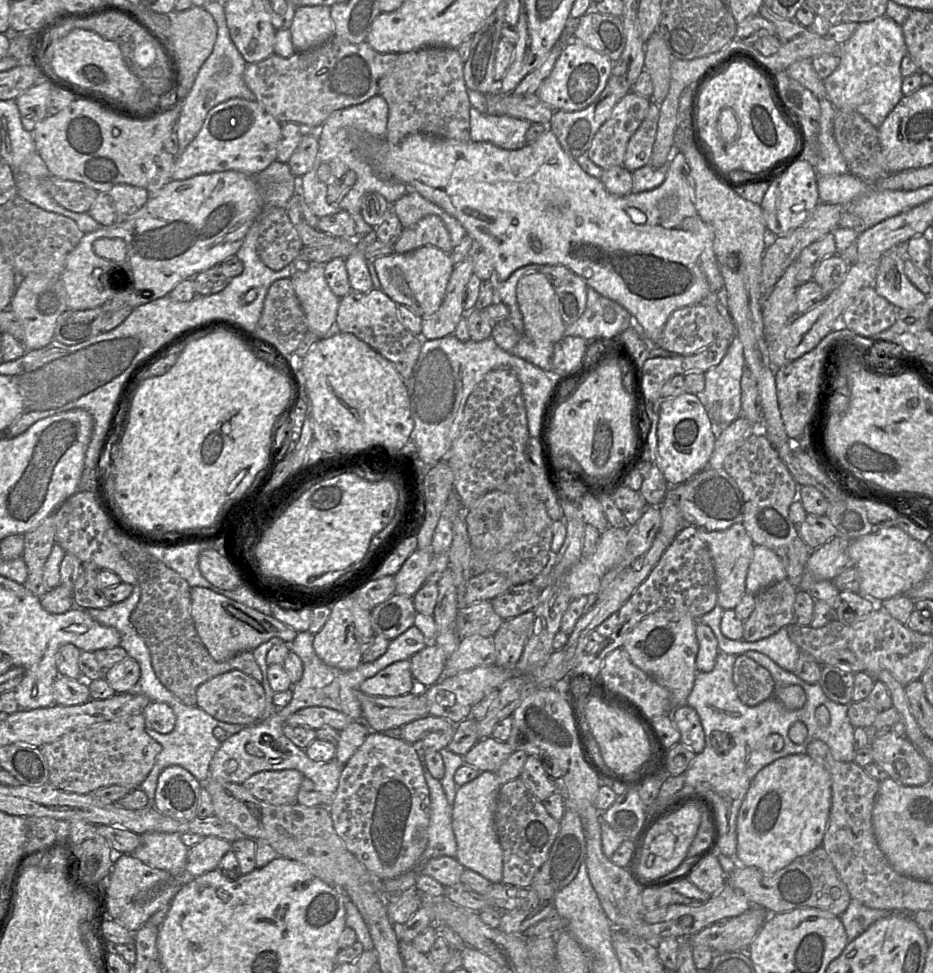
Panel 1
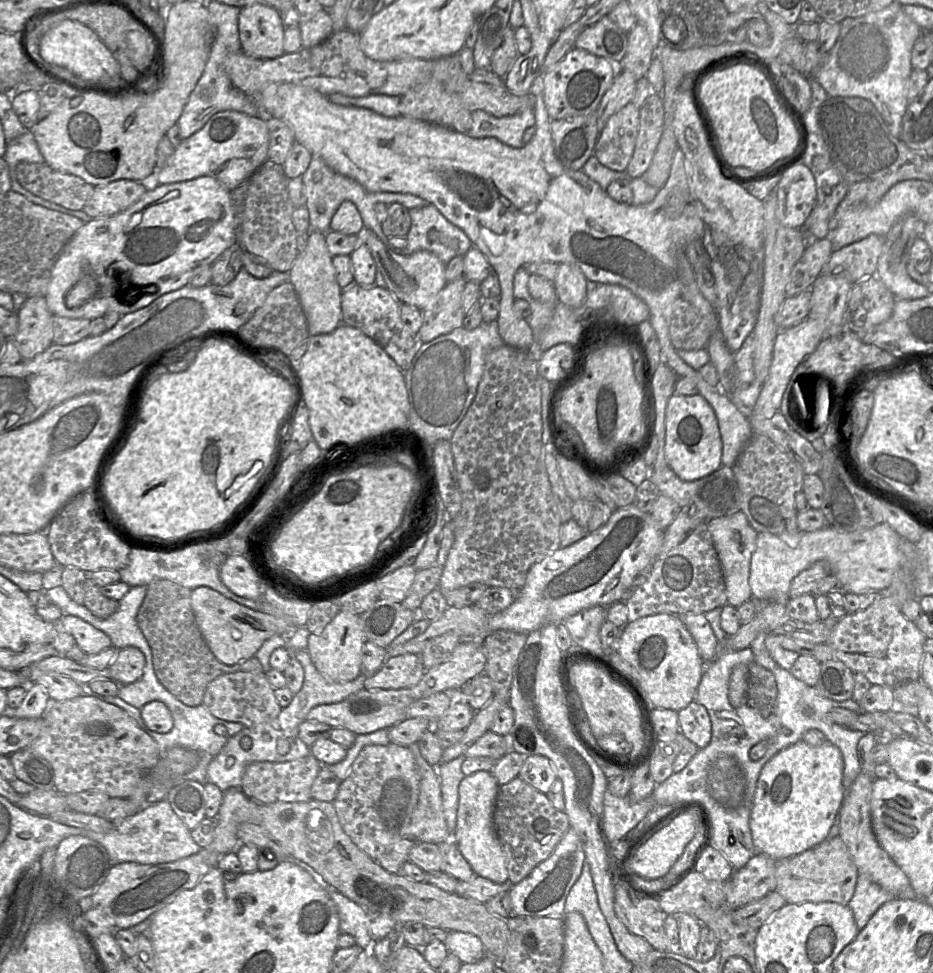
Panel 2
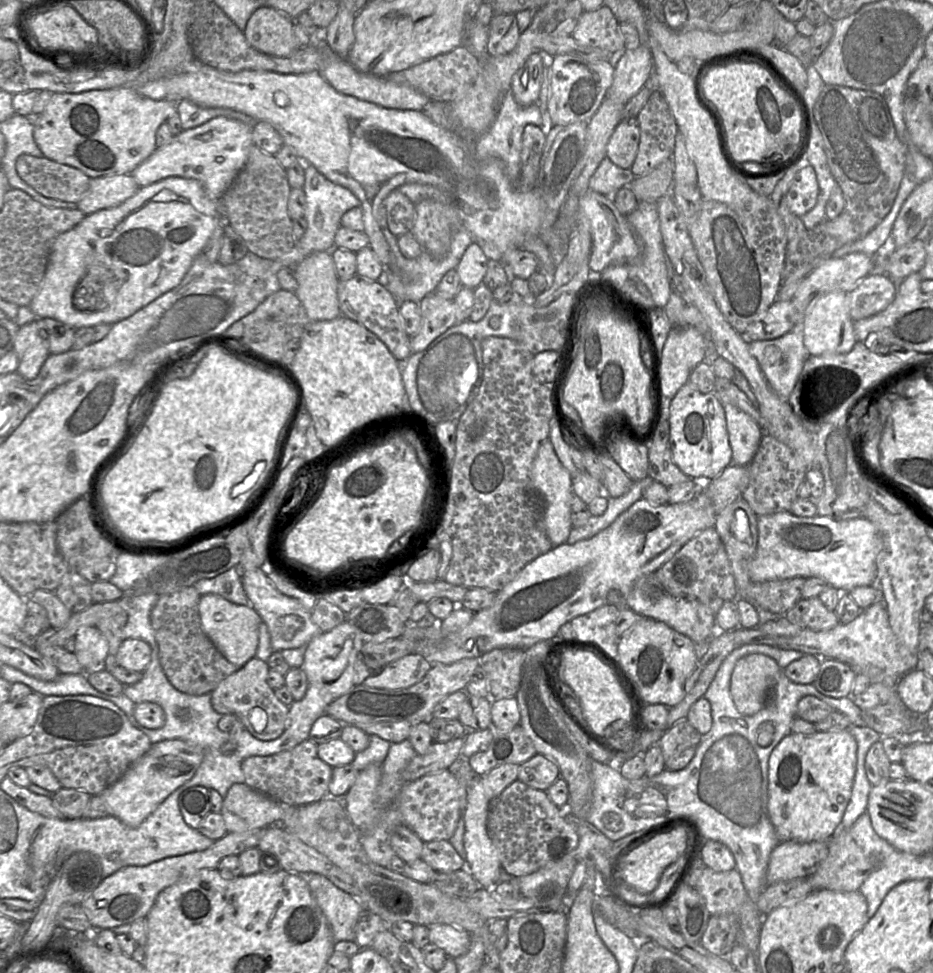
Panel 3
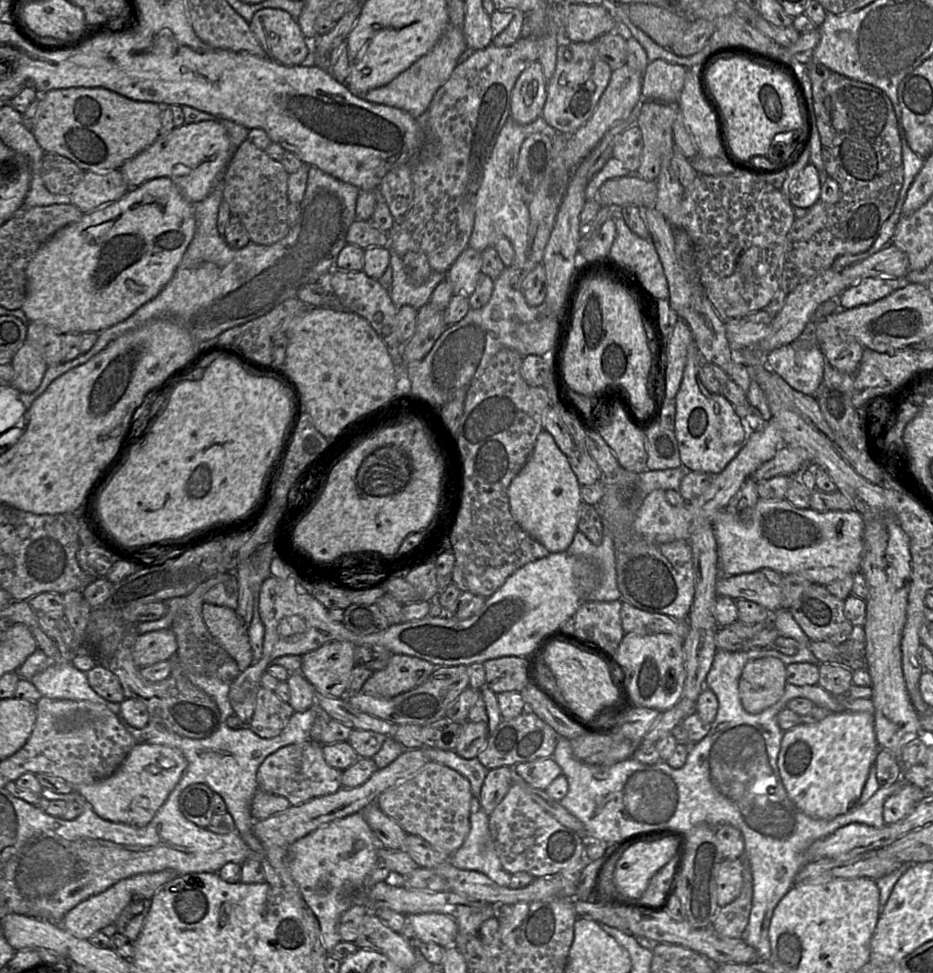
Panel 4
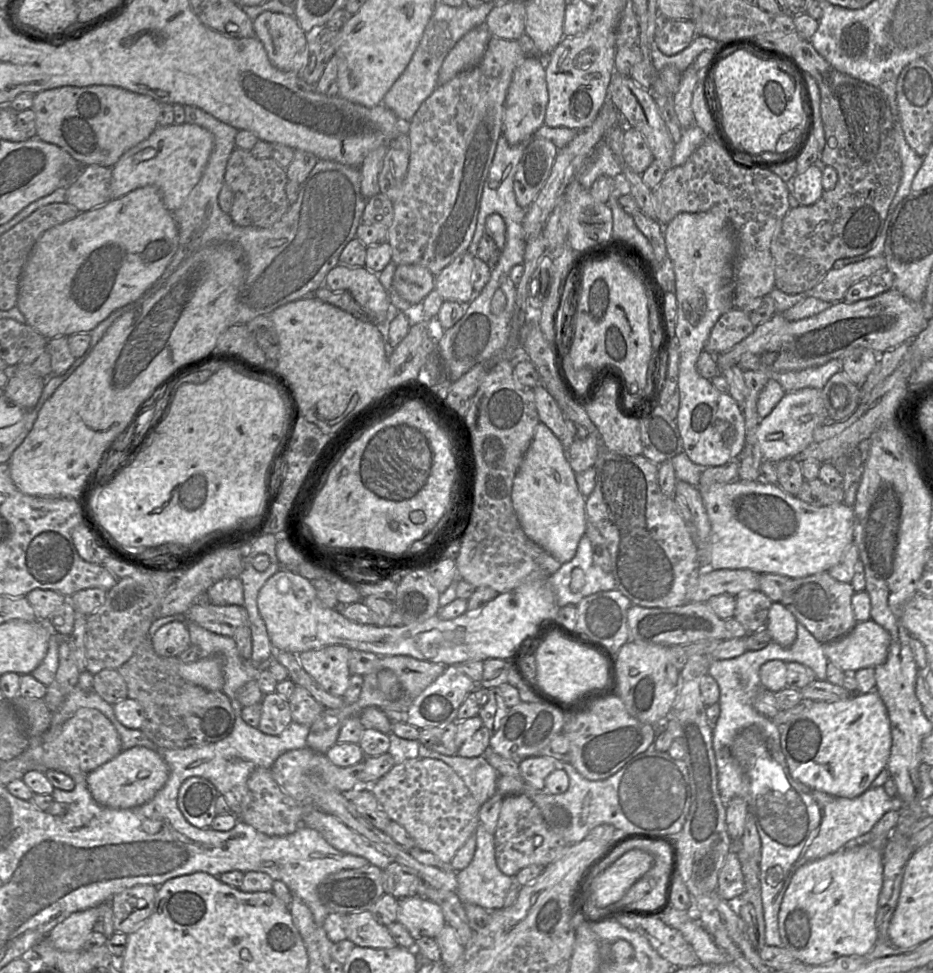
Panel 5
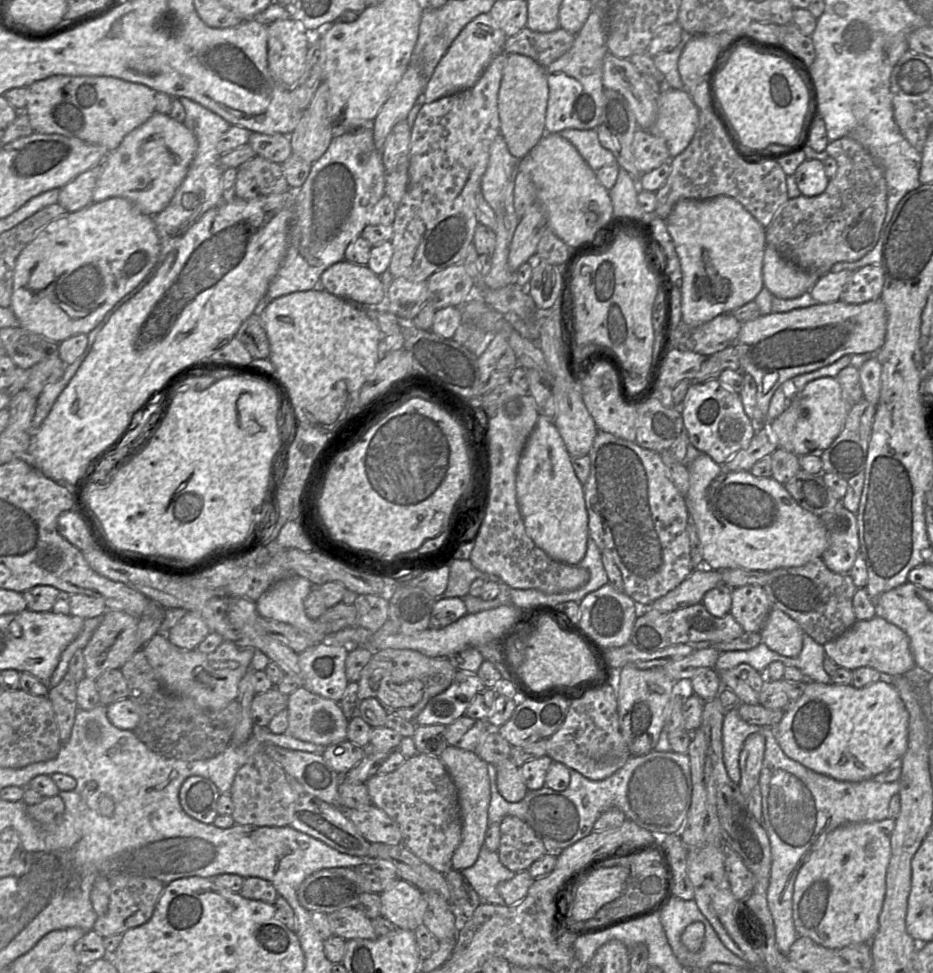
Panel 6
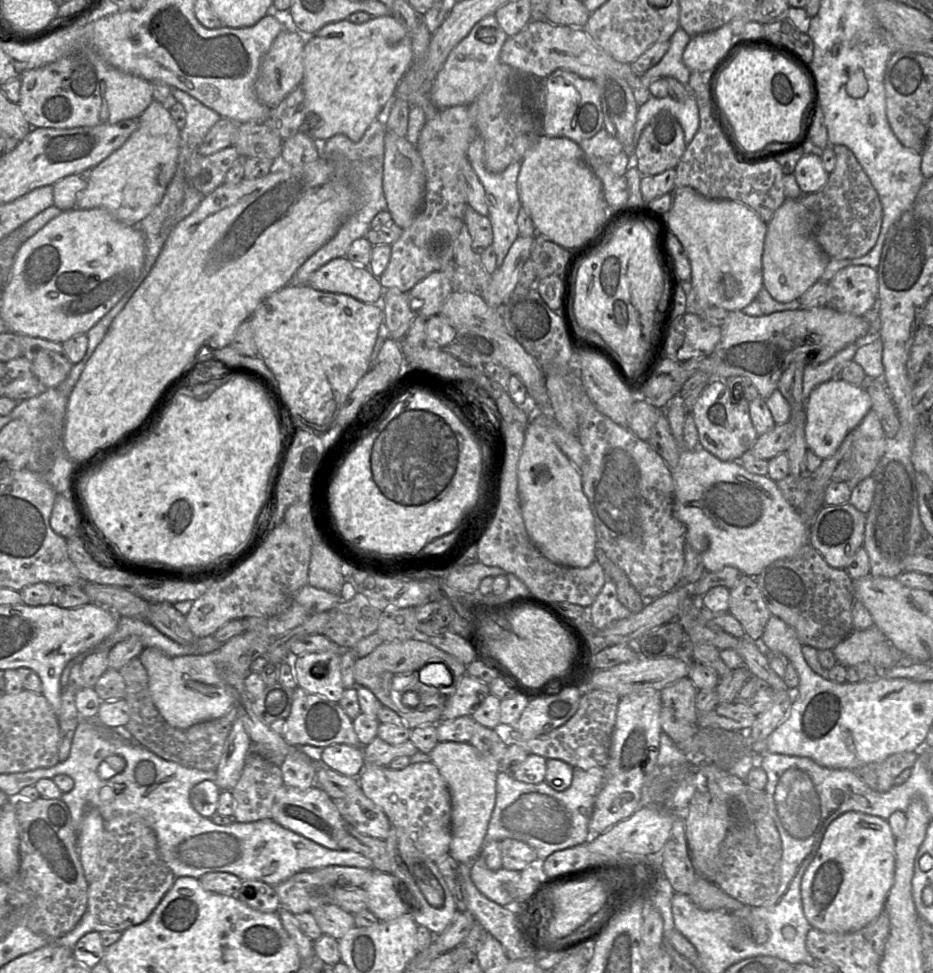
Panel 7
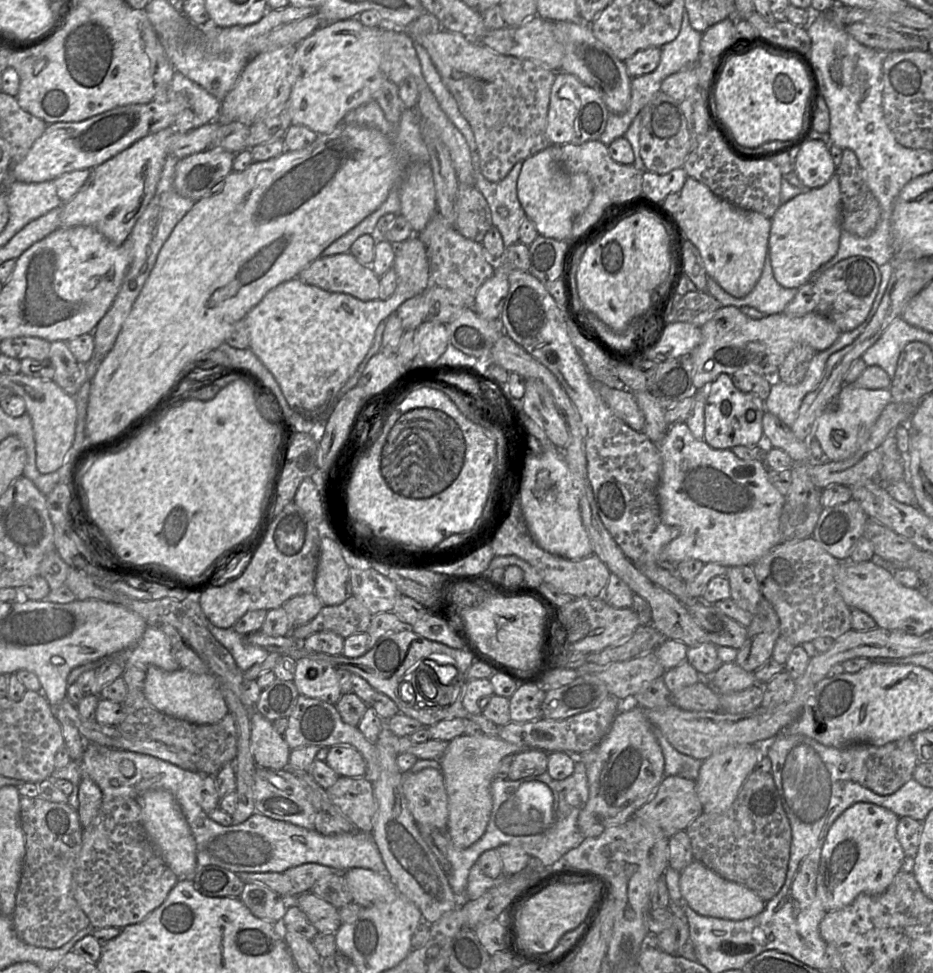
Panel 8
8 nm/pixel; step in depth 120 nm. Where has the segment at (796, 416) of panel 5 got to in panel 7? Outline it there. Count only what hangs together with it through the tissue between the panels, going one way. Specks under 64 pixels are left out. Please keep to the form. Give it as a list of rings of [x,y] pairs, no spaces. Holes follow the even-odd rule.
[[[841,378],[817,386],[805,402],[805,440],[810,451],[822,460],[835,454],[849,432],[856,429],[871,411],[871,397],[863,387],[856,387]]]

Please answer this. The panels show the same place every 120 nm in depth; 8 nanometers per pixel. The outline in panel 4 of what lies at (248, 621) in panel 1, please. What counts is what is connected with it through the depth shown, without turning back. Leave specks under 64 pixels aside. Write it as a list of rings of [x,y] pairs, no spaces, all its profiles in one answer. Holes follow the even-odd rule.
[[[203,603],[202,618],[211,635],[236,661],[240,672],[253,663],[248,630],[235,610]]]

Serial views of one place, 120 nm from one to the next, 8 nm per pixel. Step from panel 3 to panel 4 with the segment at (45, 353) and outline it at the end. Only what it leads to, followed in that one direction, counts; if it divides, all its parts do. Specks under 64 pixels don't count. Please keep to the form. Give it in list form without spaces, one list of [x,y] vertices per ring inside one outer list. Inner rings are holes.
[[[26,341],[14,355],[11,365],[14,375],[10,385],[23,393],[34,392],[48,368],[40,352]]]

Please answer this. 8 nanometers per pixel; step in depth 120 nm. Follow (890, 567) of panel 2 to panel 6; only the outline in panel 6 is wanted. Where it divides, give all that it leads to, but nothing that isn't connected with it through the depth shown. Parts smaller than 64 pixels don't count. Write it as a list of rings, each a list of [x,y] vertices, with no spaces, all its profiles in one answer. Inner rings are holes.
[[[701,453],[701,455],[688,466],[688,471],[690,476],[690,486],[685,497],[685,502],[689,517],[696,525],[698,538],[702,548],[703,560],[707,567],[704,570],[722,571],[726,569],[741,568],[745,570],[771,572],[779,568],[801,567],[816,558],[822,557],[823,553],[827,549],[827,531],[820,517],[802,508],[792,498],[784,485],[780,484],[772,477],[755,477],[750,473],[750,471],[728,471],[723,464],[717,464],[710,456],[704,453]]]

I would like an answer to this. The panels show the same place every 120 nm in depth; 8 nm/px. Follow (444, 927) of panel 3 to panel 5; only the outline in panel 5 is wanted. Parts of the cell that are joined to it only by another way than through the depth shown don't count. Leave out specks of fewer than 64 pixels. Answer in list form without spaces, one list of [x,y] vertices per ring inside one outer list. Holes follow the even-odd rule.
[[[420,895],[398,899],[397,922],[415,939],[436,938],[446,925],[439,905]]]

